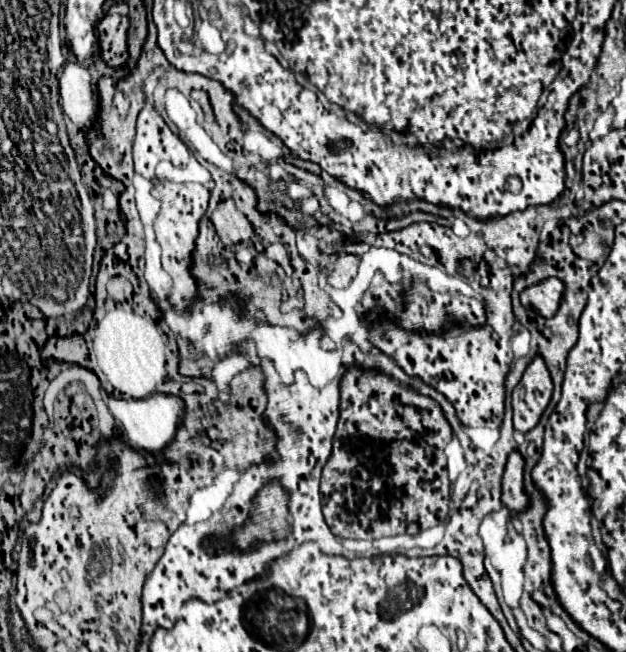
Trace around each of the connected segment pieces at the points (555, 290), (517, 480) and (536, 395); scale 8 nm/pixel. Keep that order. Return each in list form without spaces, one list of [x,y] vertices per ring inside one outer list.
[[[545,278],[539,284],[533,284],[523,290],[529,298],[529,304],[545,318],[551,318],[561,302],[563,296],[563,282],[559,278]]]
[[[511,452],[501,480],[501,502],[511,512],[521,512],[525,510],[525,506],[529,506],[529,494],[525,494],[523,488],[523,466],[523,456],[519,452]]]
[[[541,356],[525,368],[521,382],[513,388],[513,428],[521,434],[535,428],[553,392],[549,370]]]

